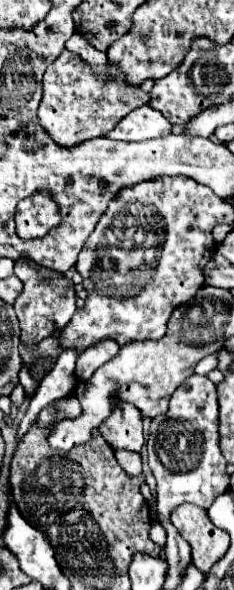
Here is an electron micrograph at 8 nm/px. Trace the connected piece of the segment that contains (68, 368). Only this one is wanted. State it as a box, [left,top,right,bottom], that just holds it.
[16,350,77,444]

